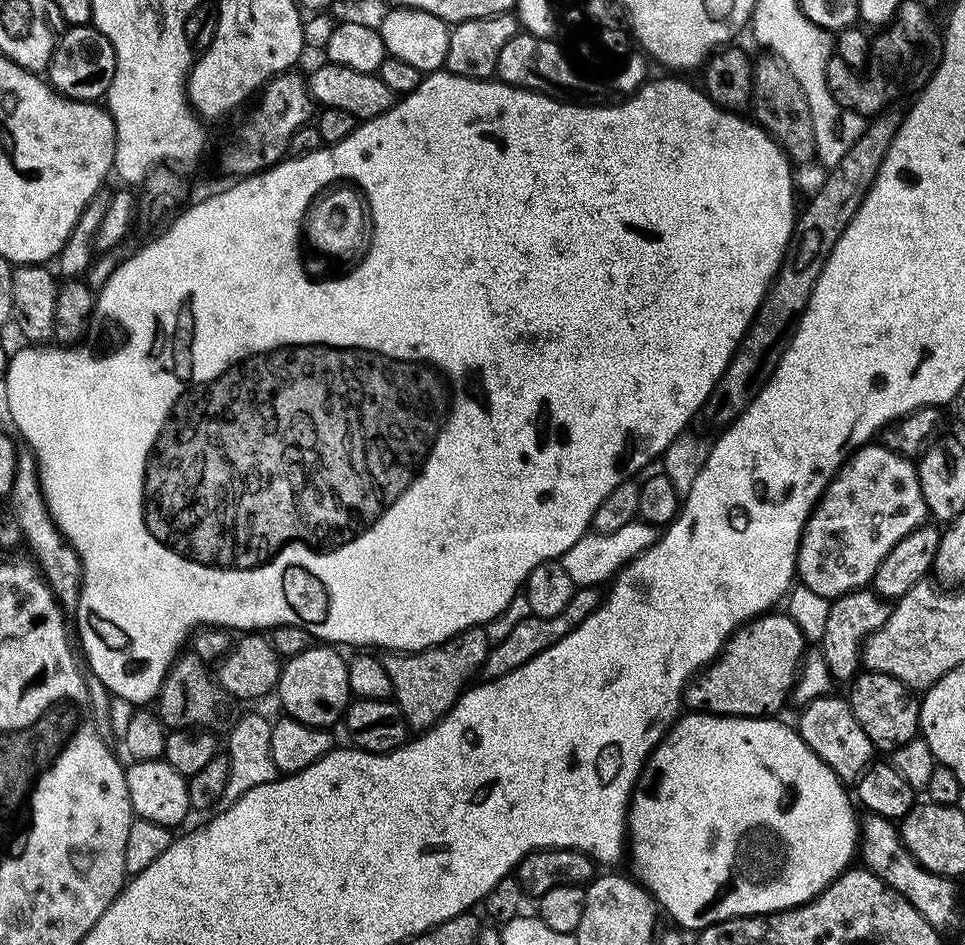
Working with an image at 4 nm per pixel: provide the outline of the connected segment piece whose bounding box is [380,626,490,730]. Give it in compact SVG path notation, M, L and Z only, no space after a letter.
M477 626L451 636L433 648L423 648L420 652L388 650L380 656L386 674L390 674L394 702L400 707L409 729L427 730L444 719L444 715L456 705L460 693L473 683L472 675L483 669L489 647L487 631Z

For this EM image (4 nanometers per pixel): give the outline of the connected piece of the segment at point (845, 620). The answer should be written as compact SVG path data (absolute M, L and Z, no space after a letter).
M868 586L855 588L852 592L842 594L831 601L826 634L823 640L819 641L818 648L833 681L851 681L852 677L861 671L865 638L874 634L874 630L878 630L878 626L882 626L882 622L886 622L891 613L892 604Z

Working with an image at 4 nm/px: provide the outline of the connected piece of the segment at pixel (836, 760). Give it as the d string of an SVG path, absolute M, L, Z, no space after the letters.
M843 695L819 696L811 700L809 704L803 705L800 711L800 724L798 731L800 736L834 770L834 774L845 782L855 782L860 779L868 765L873 763L874 749L870 738L866 738L866 730L858 726L858 721L854 719L854 714L850 710L847 699Z

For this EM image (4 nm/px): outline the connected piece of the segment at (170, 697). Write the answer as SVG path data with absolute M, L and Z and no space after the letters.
M191 654L184 655L181 655L168 669L160 687L158 697L160 721L168 730L202 728L213 734L227 733L238 717L236 697L231 696L209 673L208 676L204 673L206 665L203 660Z

